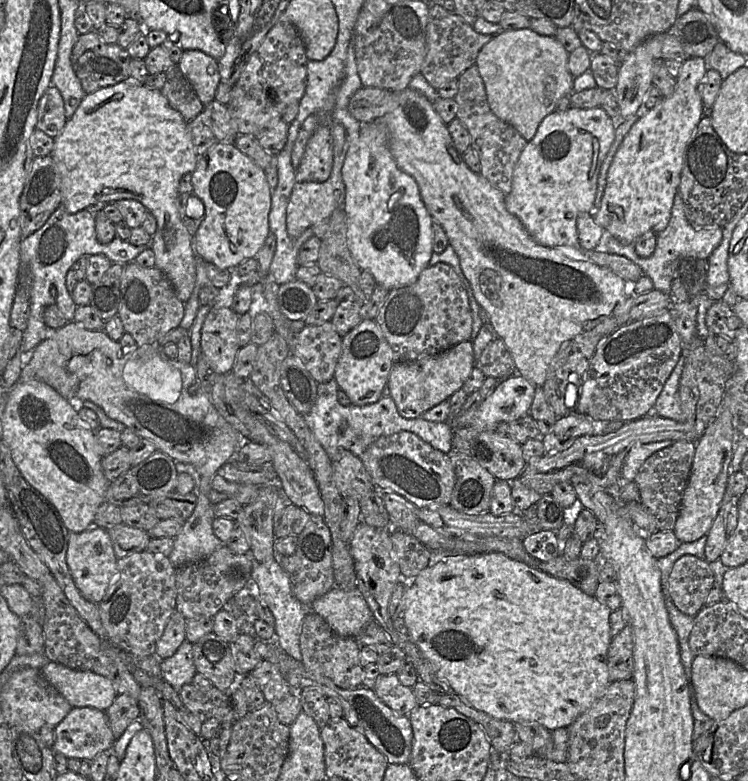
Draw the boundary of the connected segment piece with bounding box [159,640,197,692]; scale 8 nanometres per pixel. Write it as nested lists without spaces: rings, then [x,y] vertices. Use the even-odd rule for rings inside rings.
[[[184,640],[174,655],[159,662],[160,678],[169,683],[177,692],[183,685],[191,683],[197,673],[192,647],[193,644]]]

